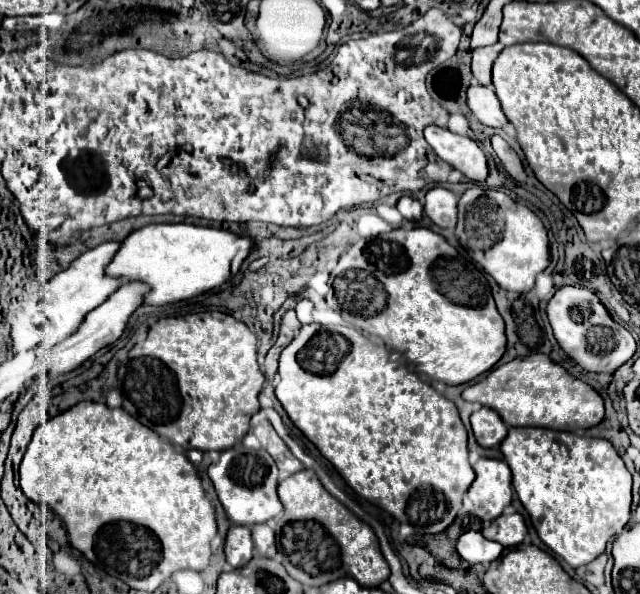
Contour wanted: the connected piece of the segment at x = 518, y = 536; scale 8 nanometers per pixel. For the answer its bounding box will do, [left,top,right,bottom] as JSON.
[483,513,527,547]

